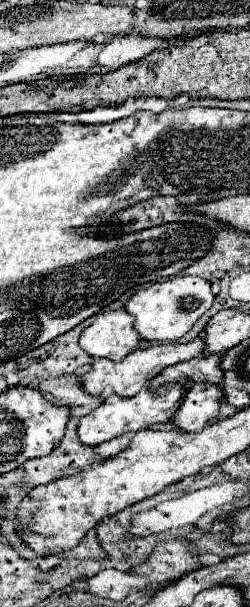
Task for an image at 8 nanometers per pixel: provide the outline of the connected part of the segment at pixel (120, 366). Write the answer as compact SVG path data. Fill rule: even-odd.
M198 336L192 342L184 342L184 344L176 342L176 344L162 344L162 346L154 346L154 348L146 348L146 350L134 350L120 362L114 362L108 358L98 358L98 360L92 360L90 370L80 376L80 384L90 394L102 394L104 390L114 390L118 396L130 398L130 396L136 396L144 386L148 386L148 382L154 380L166 366L200 356L204 352L204 346L206 346L204 338Z

